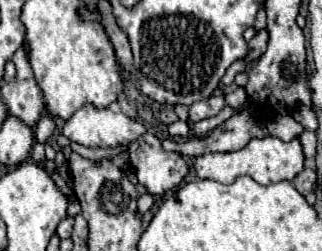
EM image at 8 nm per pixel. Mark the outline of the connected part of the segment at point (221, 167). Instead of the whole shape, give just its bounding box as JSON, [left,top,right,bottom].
[194,134,304,184]

